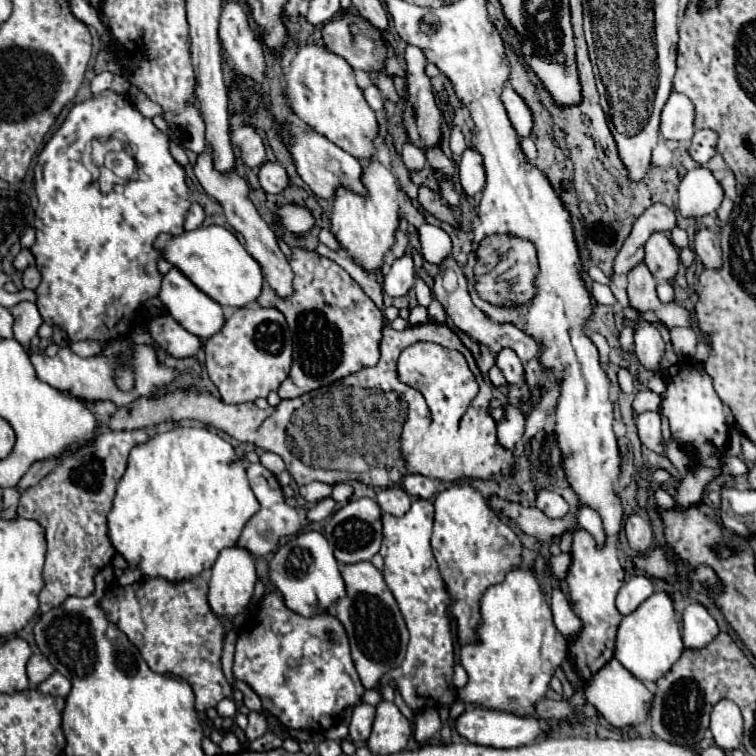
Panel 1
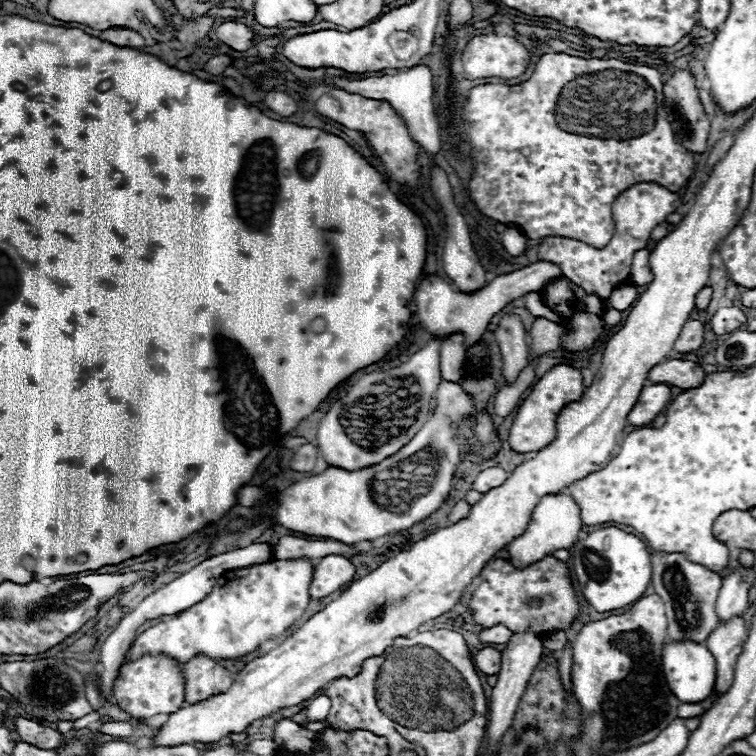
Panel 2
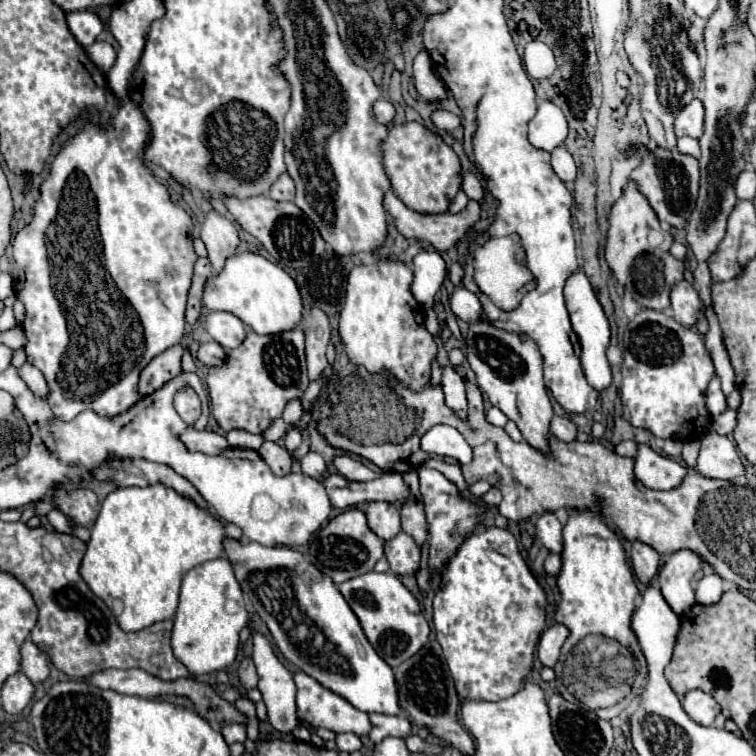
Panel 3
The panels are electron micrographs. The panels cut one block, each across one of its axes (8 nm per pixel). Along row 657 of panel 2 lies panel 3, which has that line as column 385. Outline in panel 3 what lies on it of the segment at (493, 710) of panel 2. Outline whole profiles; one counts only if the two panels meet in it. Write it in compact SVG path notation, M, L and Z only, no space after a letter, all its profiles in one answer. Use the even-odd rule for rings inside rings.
M370 502L364 514L368 518L368 528L380 540L392 540L402 530L398 524L398 508L390 502Z

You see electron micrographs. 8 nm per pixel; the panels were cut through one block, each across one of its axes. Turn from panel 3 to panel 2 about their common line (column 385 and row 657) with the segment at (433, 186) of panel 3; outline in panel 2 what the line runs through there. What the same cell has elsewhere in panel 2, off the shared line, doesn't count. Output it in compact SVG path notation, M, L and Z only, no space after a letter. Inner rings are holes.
M148 654L140 656L134 662L126 662L120 668L118 678L114 682L114 704L132 718L150 718L154 714L172 714L174 710L182 708L182 704L184 704L184 678L182 678L182 672L178 668L178 662L174 662L172 658L166 658L166 656L148 656Z

